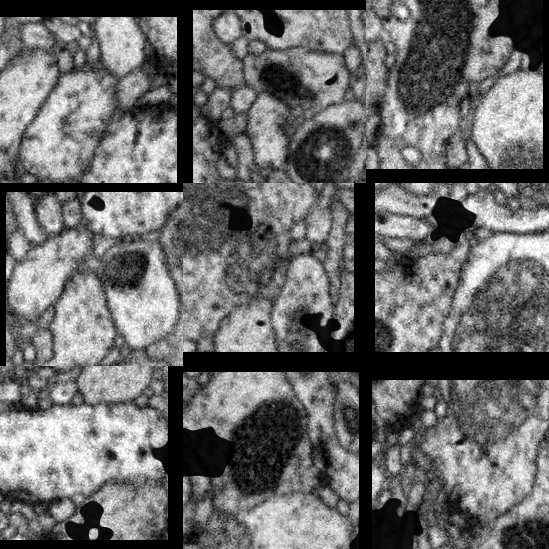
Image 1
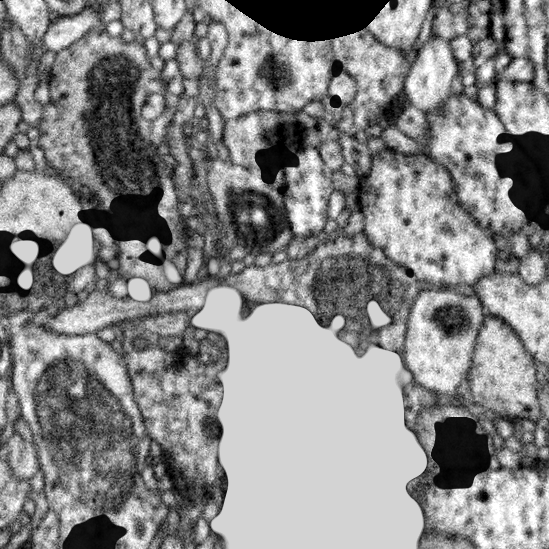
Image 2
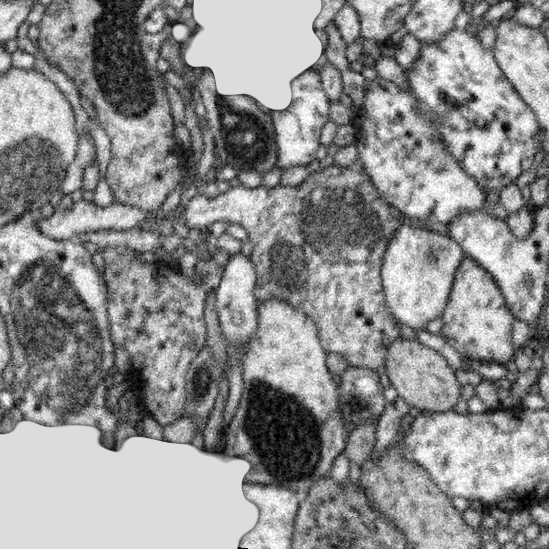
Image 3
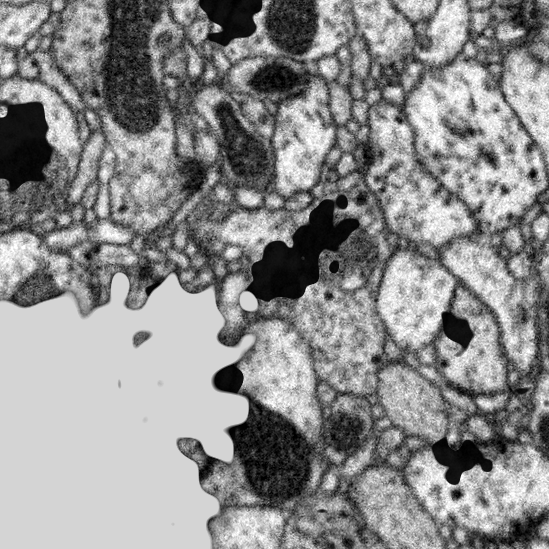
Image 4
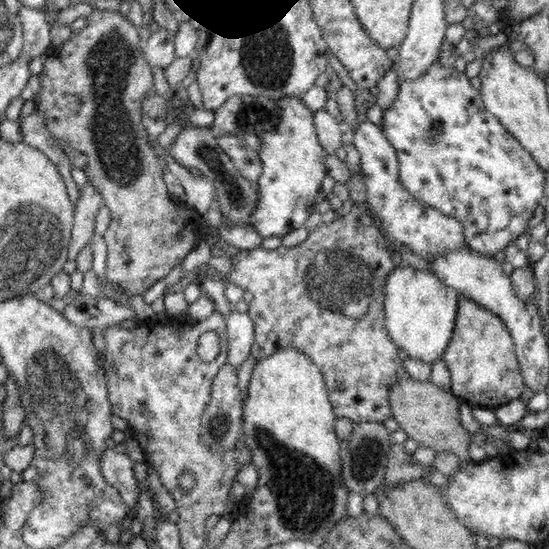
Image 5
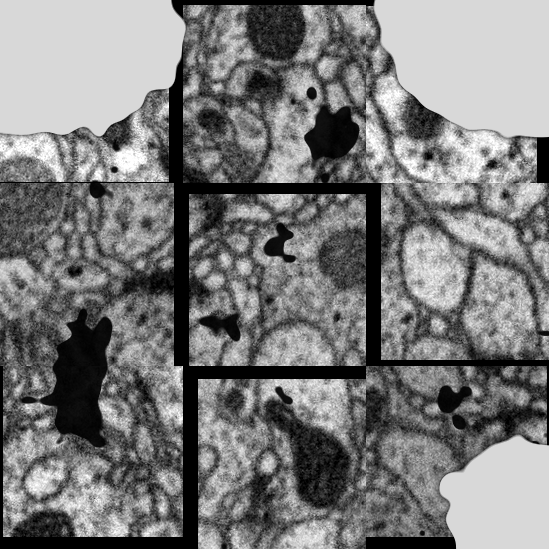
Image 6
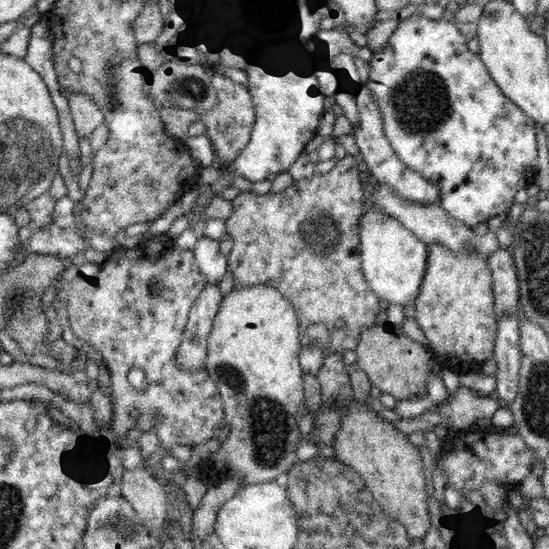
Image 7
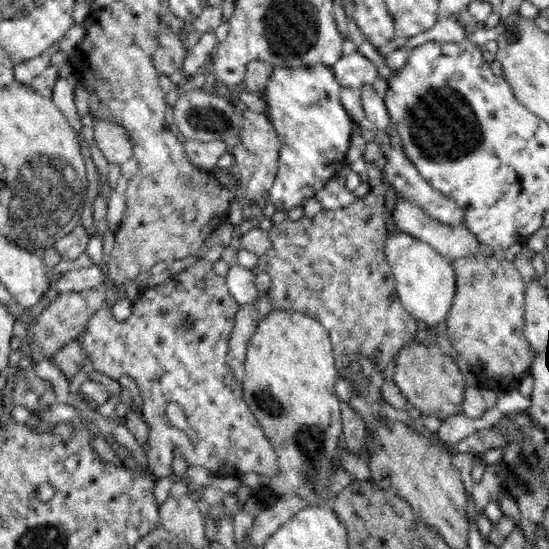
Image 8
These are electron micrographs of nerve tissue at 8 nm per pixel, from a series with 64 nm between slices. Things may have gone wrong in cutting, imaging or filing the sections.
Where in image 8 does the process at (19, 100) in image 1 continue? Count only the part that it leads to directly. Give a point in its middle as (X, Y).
(540, 77)

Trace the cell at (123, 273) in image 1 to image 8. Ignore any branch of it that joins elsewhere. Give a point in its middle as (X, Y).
(426, 282)

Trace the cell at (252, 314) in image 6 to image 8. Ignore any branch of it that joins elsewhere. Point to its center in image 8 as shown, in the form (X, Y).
(241, 282)

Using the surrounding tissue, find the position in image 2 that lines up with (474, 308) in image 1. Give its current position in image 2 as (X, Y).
(118, 407)

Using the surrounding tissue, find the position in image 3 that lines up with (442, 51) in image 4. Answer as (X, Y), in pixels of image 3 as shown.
(433, 20)

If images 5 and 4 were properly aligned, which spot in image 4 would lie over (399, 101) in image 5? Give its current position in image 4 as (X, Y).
(417, 79)

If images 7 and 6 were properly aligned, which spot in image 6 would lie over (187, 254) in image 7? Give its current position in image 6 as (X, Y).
(218, 291)

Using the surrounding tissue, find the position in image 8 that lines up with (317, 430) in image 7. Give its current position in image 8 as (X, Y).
(357, 457)

